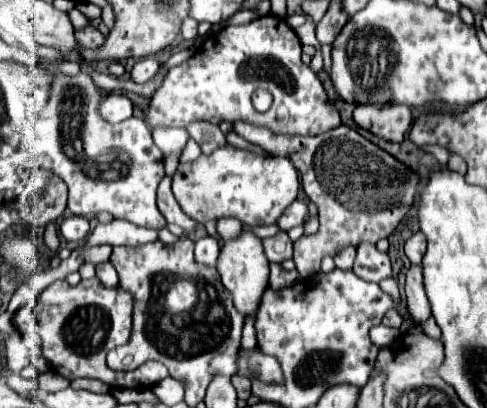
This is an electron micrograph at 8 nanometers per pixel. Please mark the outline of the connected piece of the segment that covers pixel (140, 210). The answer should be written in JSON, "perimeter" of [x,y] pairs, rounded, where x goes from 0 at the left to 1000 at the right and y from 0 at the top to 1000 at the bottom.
{"perimeter":[[[76,115],[76,164],[97,174],[109,199],[105,199],[105,228],[101,228],[101,248],[92,257],[92,267],[84,272],[72,311],[64,316],[60,331],[60,350],[55,350],[55,409],[76,409],[76,414],[97,414],[105,424],[113,424],[117,434],[125,434],[138,458],[142,458],[142,517],[150,527],[199,527],[207,517],[228,522],[236,537],[248,542],[265,542],[273,551],[285,556],[302,556],[302,561],[331,561],[343,551],[343,542],[335,537],[331,517],[322,512],[318,498],[318,478],[322,478],[322,453],[326,444],[339,434],[339,414],[335,414],[335,380],[331,370],[318,360],[314,341],[310,341],[310,311],[302,311],[302,301],[285,287],[269,287],[261,297],[248,301],[220,301],[207,277],[203,277],[203,252],[224,233],[211,213],[195,208],[187,184],[179,179],[162,179],[162,184],[133,184],[133,179],[113,179],[109,164],[133,154],[138,145],[105,115]]]}

